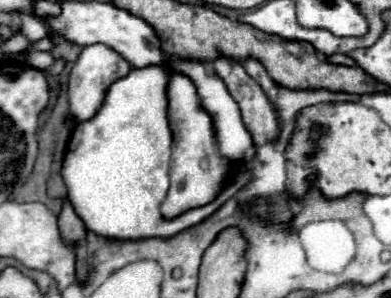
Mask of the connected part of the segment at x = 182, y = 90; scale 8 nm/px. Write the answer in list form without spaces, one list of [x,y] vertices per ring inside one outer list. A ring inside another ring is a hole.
[[[181,73],[171,75],[167,97],[169,97],[169,121],[173,129],[173,159],[171,159],[171,187],[165,203],[161,205],[161,213],[165,219],[173,219],[193,207],[201,207],[213,201],[229,177],[229,165],[217,151],[213,121],[203,111],[191,79]]]

